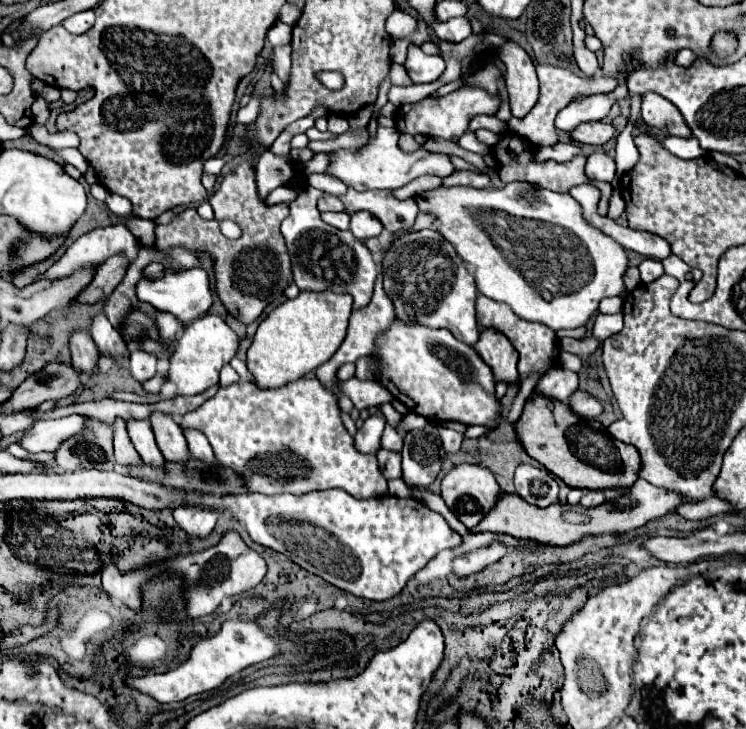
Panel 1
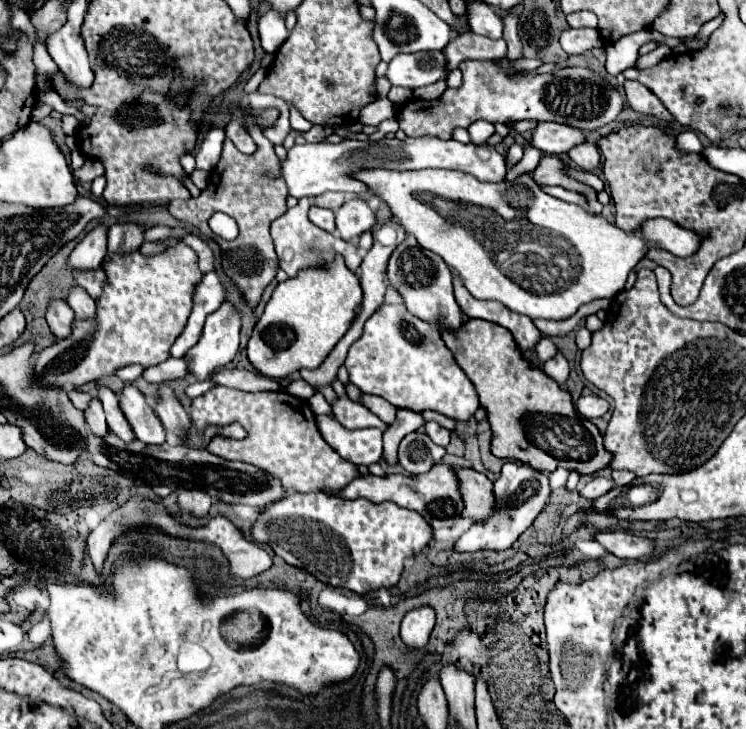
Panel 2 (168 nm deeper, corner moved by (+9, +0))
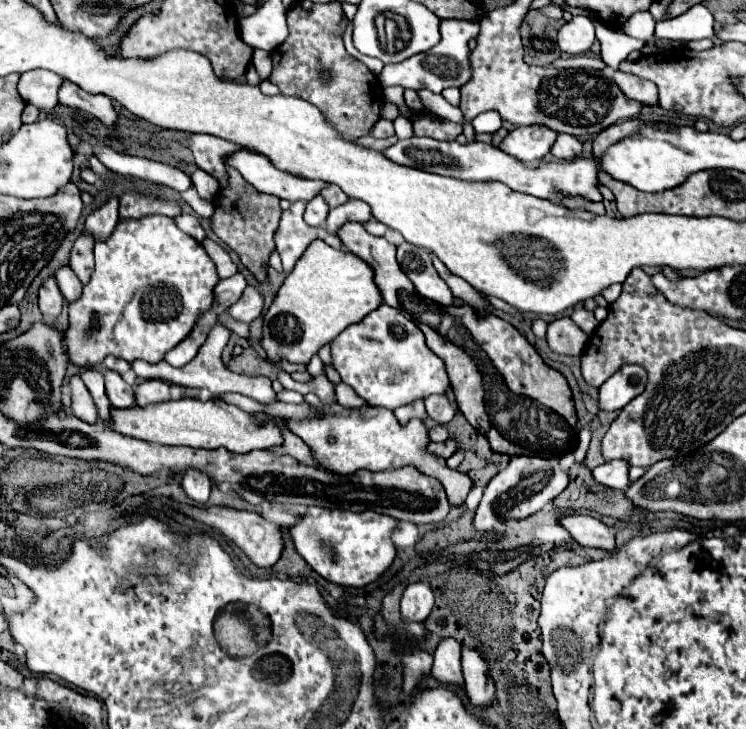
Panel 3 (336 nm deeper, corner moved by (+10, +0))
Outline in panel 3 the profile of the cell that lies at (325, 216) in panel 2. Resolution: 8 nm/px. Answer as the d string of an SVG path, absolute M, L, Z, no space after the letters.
M317 194L313 200L307 202L307 208L305 208L305 222L309 226L323 226L325 220L327 220L327 214L329 214L329 206L325 202L325 198L321 194Z

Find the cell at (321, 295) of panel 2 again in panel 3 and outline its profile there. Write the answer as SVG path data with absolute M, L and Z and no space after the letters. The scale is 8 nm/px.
M315 240L285 278L277 298L267 310L261 344L273 362L287 358L289 362L307 364L323 344L329 344L347 326L361 322L369 312L377 310L381 300L375 272L363 258L331 248L323 240Z

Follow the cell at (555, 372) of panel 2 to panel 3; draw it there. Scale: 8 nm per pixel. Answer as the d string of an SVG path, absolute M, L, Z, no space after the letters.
M557 318L549 322L547 342L557 354L577 354L587 346L589 334L585 334L571 318Z

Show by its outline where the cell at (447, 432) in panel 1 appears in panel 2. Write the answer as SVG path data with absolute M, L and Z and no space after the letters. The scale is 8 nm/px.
M428 422L428 424L424 424L424 428L426 428L426 434L428 434L438 446L448 446L448 442L450 442L450 430L442 428L442 426L436 424L436 422Z

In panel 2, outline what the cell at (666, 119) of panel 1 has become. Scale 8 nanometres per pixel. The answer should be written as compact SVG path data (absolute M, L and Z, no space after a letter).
M624 82L624 90L626 90L626 98L628 98L628 106L638 112L638 114L650 114L656 116L660 120L672 122L672 114L666 110L666 106L642 84L638 82Z

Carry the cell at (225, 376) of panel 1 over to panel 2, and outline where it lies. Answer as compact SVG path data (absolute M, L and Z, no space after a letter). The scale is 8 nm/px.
M222 368L220 372L210 376L212 382L244 390L244 392L262 392L262 390L278 390L280 384L272 378L262 378L258 372L248 372L248 370L236 370L236 368Z

